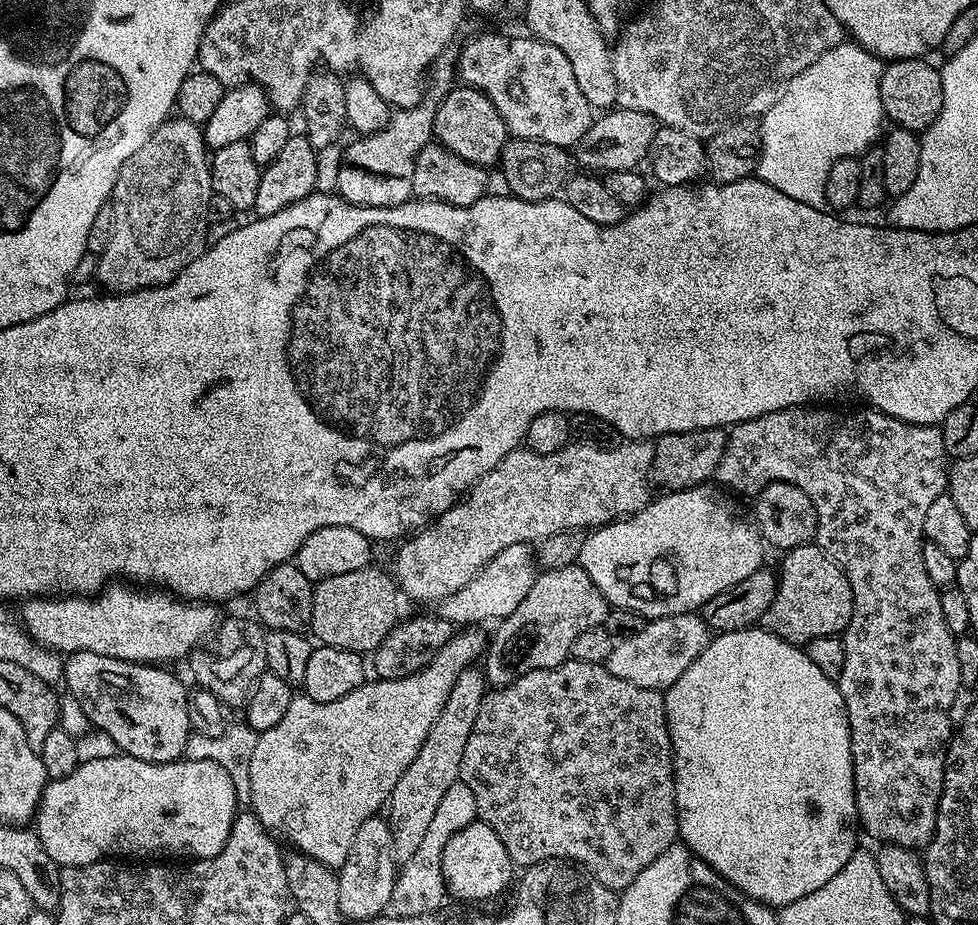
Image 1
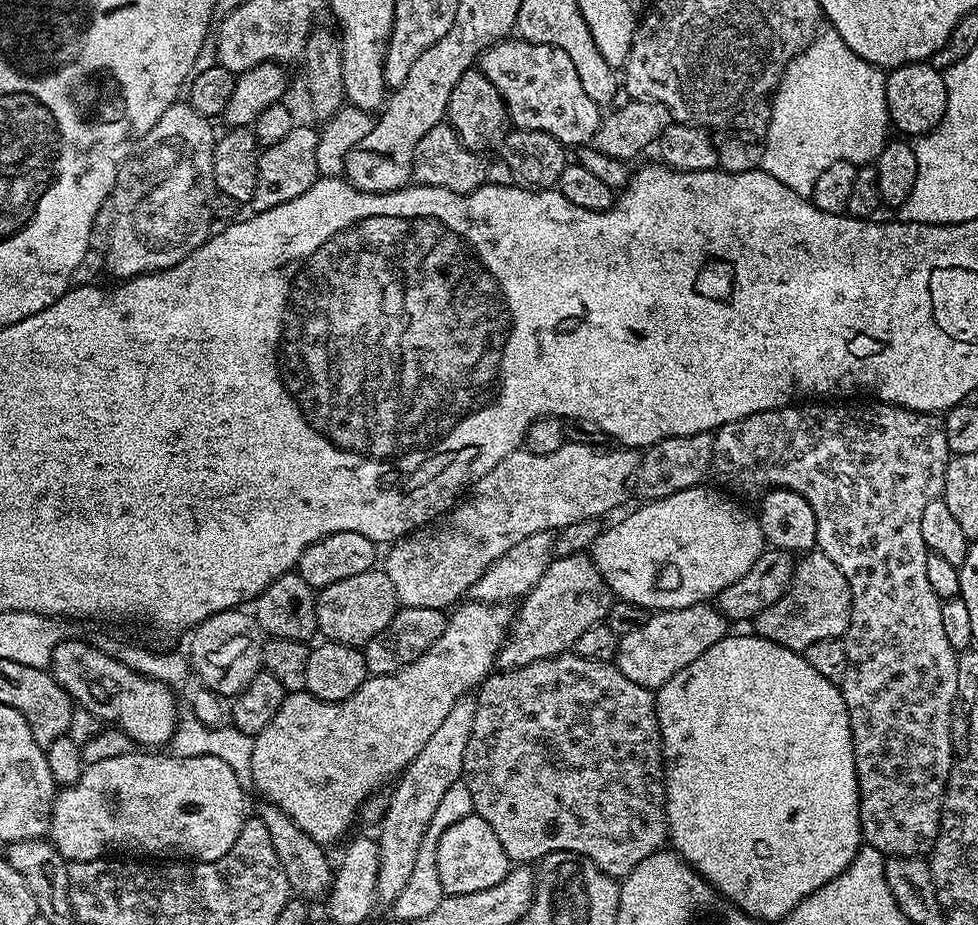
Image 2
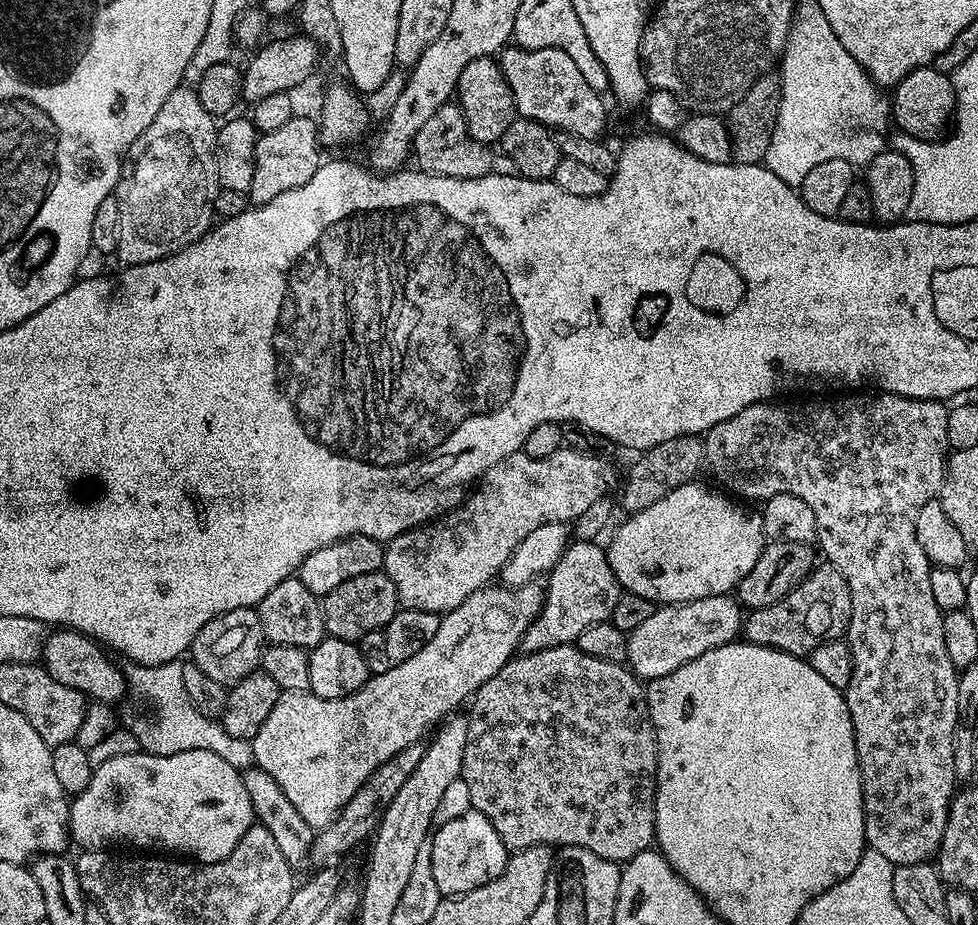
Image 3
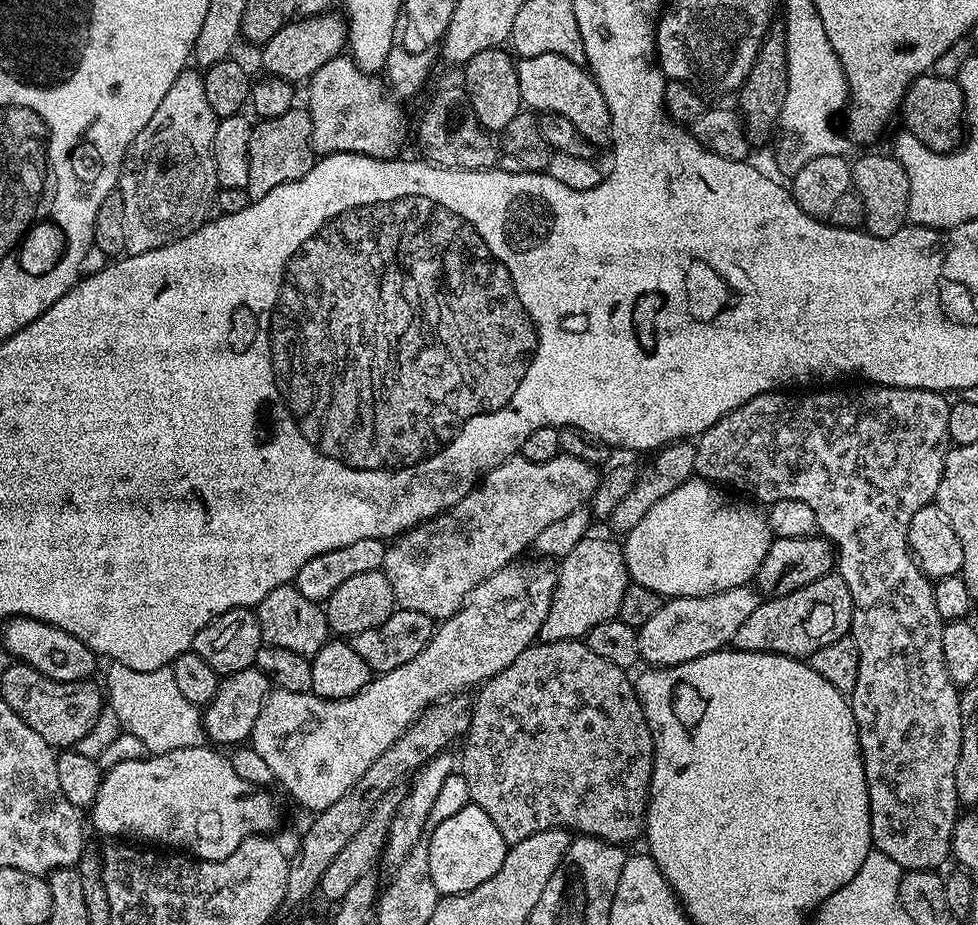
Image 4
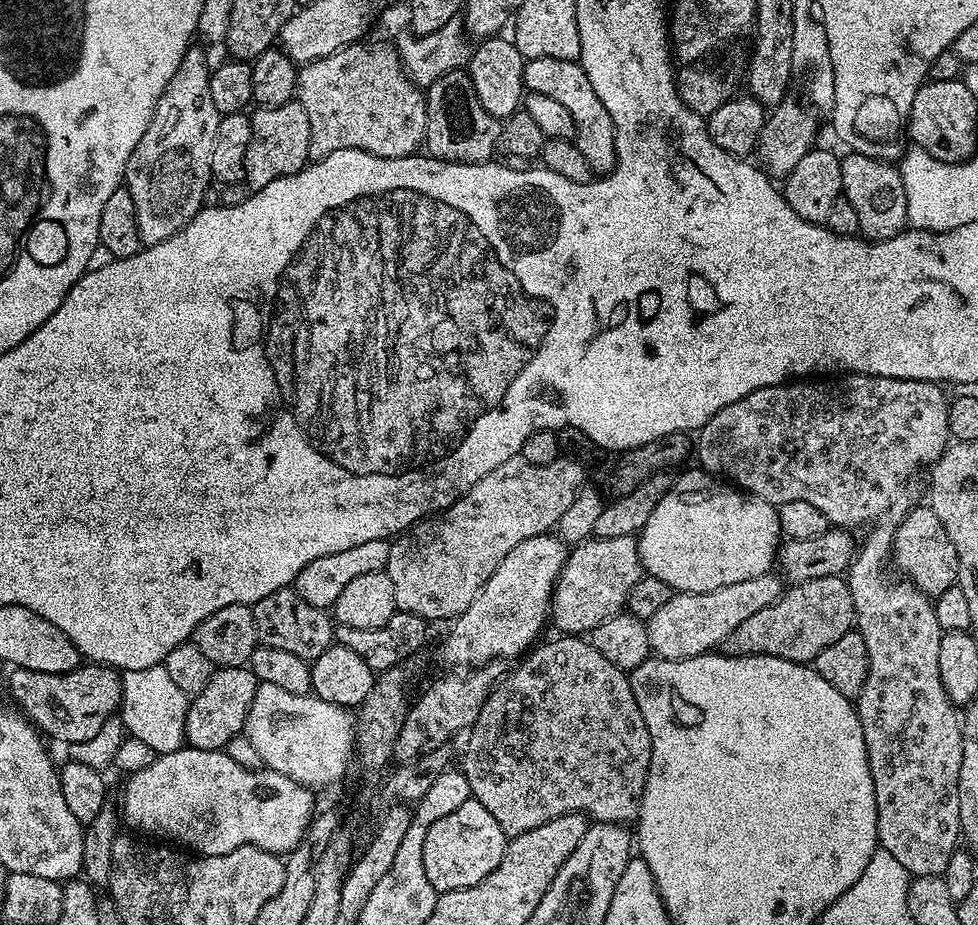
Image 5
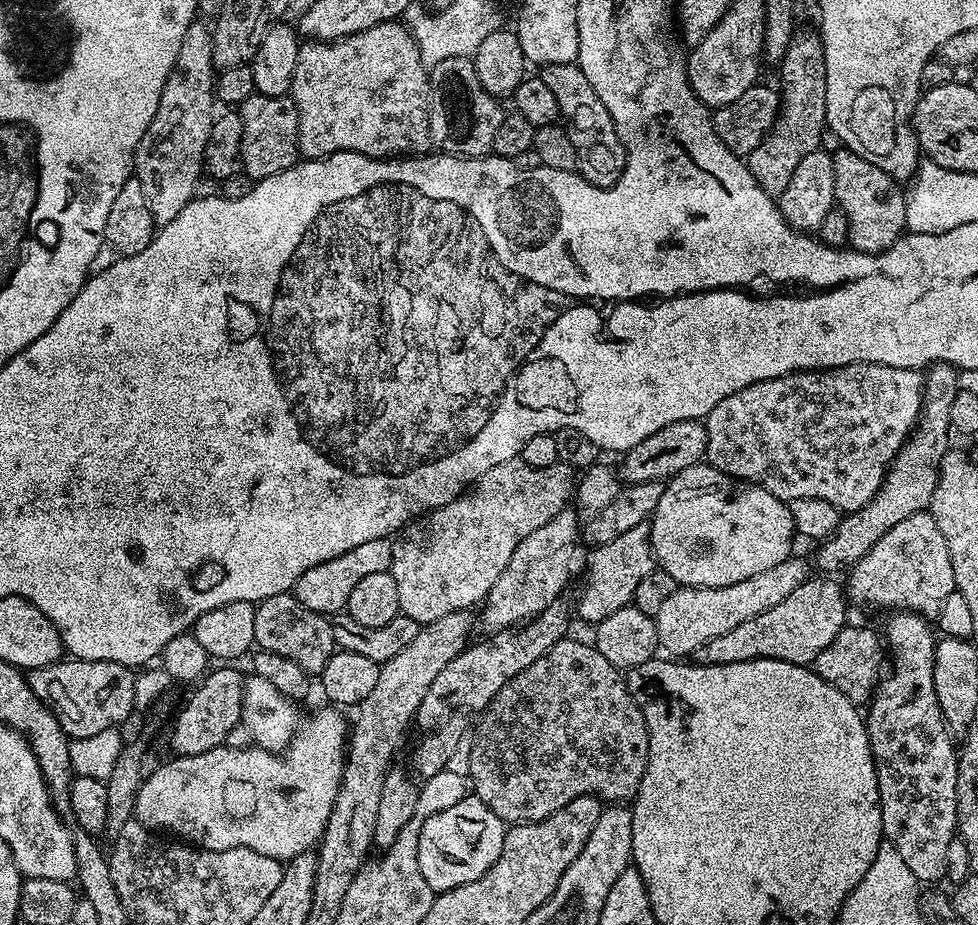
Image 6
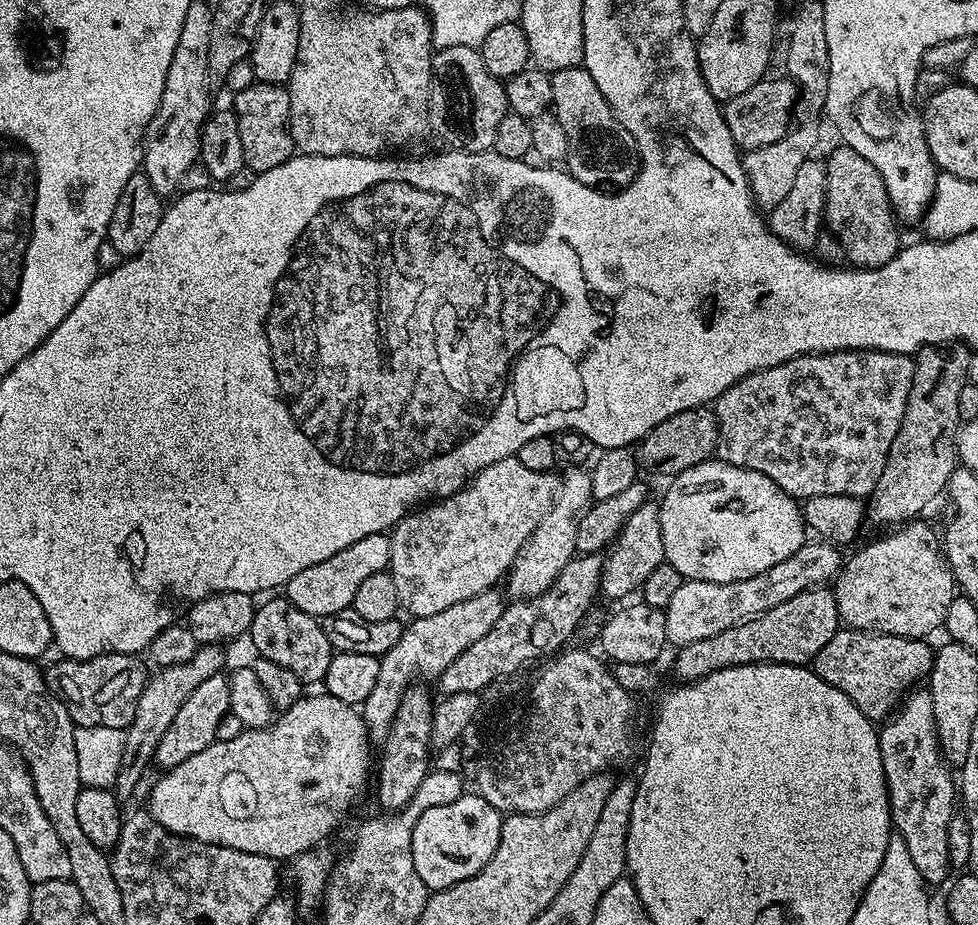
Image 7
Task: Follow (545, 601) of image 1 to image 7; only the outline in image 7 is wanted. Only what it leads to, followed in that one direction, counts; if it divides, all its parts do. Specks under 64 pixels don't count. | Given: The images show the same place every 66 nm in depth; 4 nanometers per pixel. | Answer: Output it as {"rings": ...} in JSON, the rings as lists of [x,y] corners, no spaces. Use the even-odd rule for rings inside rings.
{"rings":[[[646,502],[630,514],[630,518],[624,521],[620,535],[616,537],[607,553],[604,561],[604,573],[600,579],[600,592],[608,595],[612,600],[620,600],[623,596],[628,596],[632,591],[643,589],[646,578],[650,578],[650,573],[658,570],[658,566],[665,563],[664,547],[662,546],[662,522],[660,521],[660,506],[656,502]]]}

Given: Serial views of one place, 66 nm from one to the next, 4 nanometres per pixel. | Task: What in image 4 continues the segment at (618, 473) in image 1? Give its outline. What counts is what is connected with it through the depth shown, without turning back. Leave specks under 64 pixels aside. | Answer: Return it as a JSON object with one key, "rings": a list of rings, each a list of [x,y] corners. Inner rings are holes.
{"rings":[[[517,454],[497,468],[488,469],[462,502],[433,520],[415,524],[387,545],[382,571],[390,578],[390,586],[394,586],[397,605],[406,610],[418,610],[418,614],[426,614],[433,622],[448,620],[462,607],[468,595],[490,578],[490,574],[498,574],[498,570],[523,557],[520,555],[535,545],[538,534],[542,534],[546,526],[585,507],[596,492],[600,478],[601,473],[593,465],[563,454],[550,458],[550,462],[530,462]]]}

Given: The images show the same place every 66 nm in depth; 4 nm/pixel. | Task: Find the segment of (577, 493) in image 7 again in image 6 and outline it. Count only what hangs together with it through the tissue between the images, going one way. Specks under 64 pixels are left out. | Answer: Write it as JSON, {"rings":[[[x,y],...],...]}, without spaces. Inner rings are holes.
{"rings":[[[565,507],[546,526],[538,526],[534,534],[526,534],[518,546],[514,546],[514,554],[510,554],[510,562],[506,562],[506,570],[498,574],[498,582],[488,591],[488,597],[482,602],[484,608],[484,624],[489,633],[495,634],[533,620],[546,606],[557,603],[561,599],[560,591],[568,584],[568,575],[572,572],[572,559],[576,556],[576,540],[581,539],[582,524],[571,507]]]}

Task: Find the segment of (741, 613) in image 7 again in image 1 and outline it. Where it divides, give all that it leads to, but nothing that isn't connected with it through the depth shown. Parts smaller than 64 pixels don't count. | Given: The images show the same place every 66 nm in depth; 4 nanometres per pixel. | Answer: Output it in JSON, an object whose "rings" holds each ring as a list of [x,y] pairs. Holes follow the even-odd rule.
{"rings":[[[683,612],[673,616],[663,616],[657,620],[648,620],[638,634],[630,634],[630,638],[622,638],[613,643],[610,658],[606,667],[614,678],[626,678],[626,682],[634,682],[634,686],[666,690],[678,678],[682,678],[682,670],[702,654],[710,639],[710,629],[703,615],[696,612]]]}

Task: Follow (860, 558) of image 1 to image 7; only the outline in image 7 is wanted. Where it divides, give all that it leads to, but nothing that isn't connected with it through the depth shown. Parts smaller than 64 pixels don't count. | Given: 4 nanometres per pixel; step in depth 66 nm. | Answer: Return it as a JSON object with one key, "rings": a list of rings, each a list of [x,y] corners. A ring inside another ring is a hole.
{"rings":[[[863,350],[795,356],[778,366],[758,370],[738,382],[734,382],[734,386],[726,389],[714,402],[714,411],[718,422],[718,446],[715,459],[726,462],[730,466],[758,470],[758,474],[770,477],[783,492],[790,494],[793,498],[807,498],[822,494],[842,494],[843,496],[867,498],[871,496],[878,478],[882,478],[882,466],[886,466],[890,446],[902,426],[913,374],[914,360],[912,356],[899,356],[897,352],[866,352]],[[912,690],[905,695],[896,711],[879,725],[880,753],[882,770],[888,783],[888,801],[892,811],[892,827],[895,835],[901,836],[910,850],[918,874],[922,874],[925,885],[940,884],[949,879],[952,868],[950,862],[950,822],[958,808],[958,788],[954,776],[940,753],[940,743],[934,722],[934,702],[927,690]]]}

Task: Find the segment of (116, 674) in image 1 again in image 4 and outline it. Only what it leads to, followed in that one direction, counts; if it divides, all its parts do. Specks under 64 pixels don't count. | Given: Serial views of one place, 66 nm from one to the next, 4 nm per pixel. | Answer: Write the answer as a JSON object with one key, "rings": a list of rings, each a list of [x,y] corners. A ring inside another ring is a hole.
{"rings":[[[29,616],[11,617],[3,621],[2,628],[2,645],[13,661],[29,664],[34,670],[46,674],[46,678],[54,678],[58,682],[87,680],[93,675],[91,672],[96,668],[98,657],[85,644],[78,642],[74,634]]]}

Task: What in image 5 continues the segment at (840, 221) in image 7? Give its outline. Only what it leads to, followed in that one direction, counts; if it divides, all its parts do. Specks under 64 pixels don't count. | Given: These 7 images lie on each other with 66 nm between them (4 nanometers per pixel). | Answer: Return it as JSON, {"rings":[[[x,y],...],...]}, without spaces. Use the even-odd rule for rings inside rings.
{"rings":[[[854,151],[841,155],[840,165],[844,187],[842,195],[850,202],[850,206],[854,206],[854,214],[858,214],[859,235],[867,241],[885,240],[905,231],[908,224],[908,207],[906,186],[900,177],[899,167],[895,163],[877,160],[874,156]]]}

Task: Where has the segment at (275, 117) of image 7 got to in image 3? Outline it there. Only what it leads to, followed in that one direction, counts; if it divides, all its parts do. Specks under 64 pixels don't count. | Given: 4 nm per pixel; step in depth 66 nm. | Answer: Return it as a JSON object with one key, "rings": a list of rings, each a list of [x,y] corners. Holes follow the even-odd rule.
{"rings":[[[293,115],[290,122],[284,123],[278,130],[257,135],[256,149],[254,150],[254,179],[250,182],[250,190],[246,196],[253,205],[268,204],[278,194],[286,194],[286,190],[294,190],[320,169],[322,145],[318,124],[315,119],[308,116]]]}

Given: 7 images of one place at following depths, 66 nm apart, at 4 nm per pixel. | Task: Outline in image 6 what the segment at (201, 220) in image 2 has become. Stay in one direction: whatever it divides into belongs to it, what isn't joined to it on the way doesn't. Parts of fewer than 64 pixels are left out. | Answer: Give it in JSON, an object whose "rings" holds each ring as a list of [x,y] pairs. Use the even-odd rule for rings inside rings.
{"rings":[[[193,22],[182,37],[182,46],[166,86],[162,86],[162,98],[158,110],[136,148],[134,178],[140,183],[146,206],[157,225],[169,224],[178,218],[182,206],[186,206],[197,195],[196,183],[200,172],[205,171],[204,151],[210,138],[214,111],[214,85],[218,70],[212,64],[214,46],[212,30],[206,23]]]}

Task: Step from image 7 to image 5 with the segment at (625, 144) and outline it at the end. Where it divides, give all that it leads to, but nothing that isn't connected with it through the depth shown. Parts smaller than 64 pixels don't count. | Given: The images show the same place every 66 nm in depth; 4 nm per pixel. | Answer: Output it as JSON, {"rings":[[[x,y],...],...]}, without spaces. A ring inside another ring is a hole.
{"rings":[[[534,58],[524,66],[524,86],[528,92],[541,92],[556,99],[561,106],[570,110],[572,124],[576,128],[574,143],[576,149],[590,162],[593,173],[607,174],[616,166],[617,129],[612,123],[612,116],[602,106],[602,98],[594,94],[590,78],[586,78],[583,68],[574,60],[562,58]]]}

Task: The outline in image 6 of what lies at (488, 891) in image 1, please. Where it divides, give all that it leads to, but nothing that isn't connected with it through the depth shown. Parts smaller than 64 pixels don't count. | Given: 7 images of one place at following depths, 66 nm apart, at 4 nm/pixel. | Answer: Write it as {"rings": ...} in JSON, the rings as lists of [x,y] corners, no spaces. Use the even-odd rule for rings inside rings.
{"rings":[[[475,794],[464,796],[462,802],[446,810],[438,810],[438,814],[430,814],[422,822],[422,834],[418,834],[418,867],[422,869],[422,878],[426,878],[436,894],[482,878],[498,862],[498,854],[502,854],[505,831],[504,821]]]}

